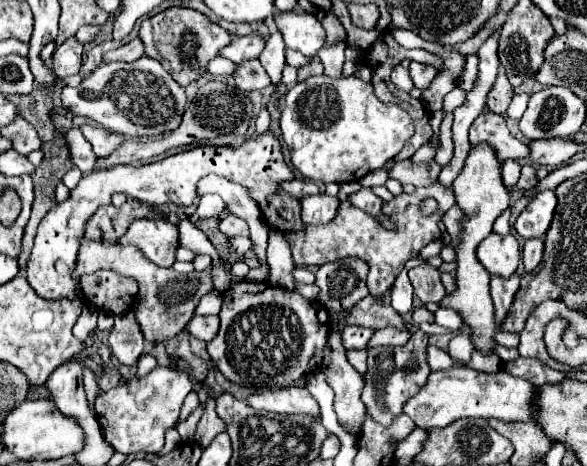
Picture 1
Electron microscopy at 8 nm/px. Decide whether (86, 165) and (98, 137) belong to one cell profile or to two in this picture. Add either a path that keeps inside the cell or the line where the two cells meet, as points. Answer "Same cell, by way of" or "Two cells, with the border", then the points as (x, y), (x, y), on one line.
Two cells, with the border (80, 129), (80, 132), (82, 132), (84, 138), (88, 140), (88, 142), (92, 145), (94, 154), (96, 154), (97, 157)

